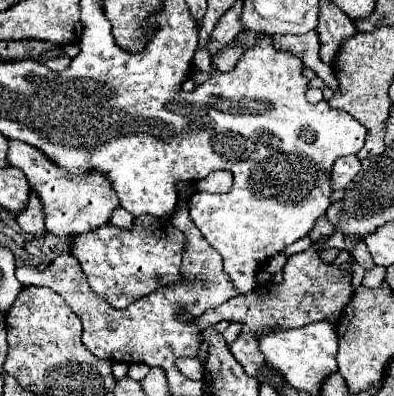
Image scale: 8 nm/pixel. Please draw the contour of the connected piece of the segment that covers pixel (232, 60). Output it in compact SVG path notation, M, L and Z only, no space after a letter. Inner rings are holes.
M230 49L230 51L226 51L226 53L222 53L218 59L216 59L216 69L218 71L230 71L234 65L236 65L236 61L238 61L238 57L244 53L244 49Z

